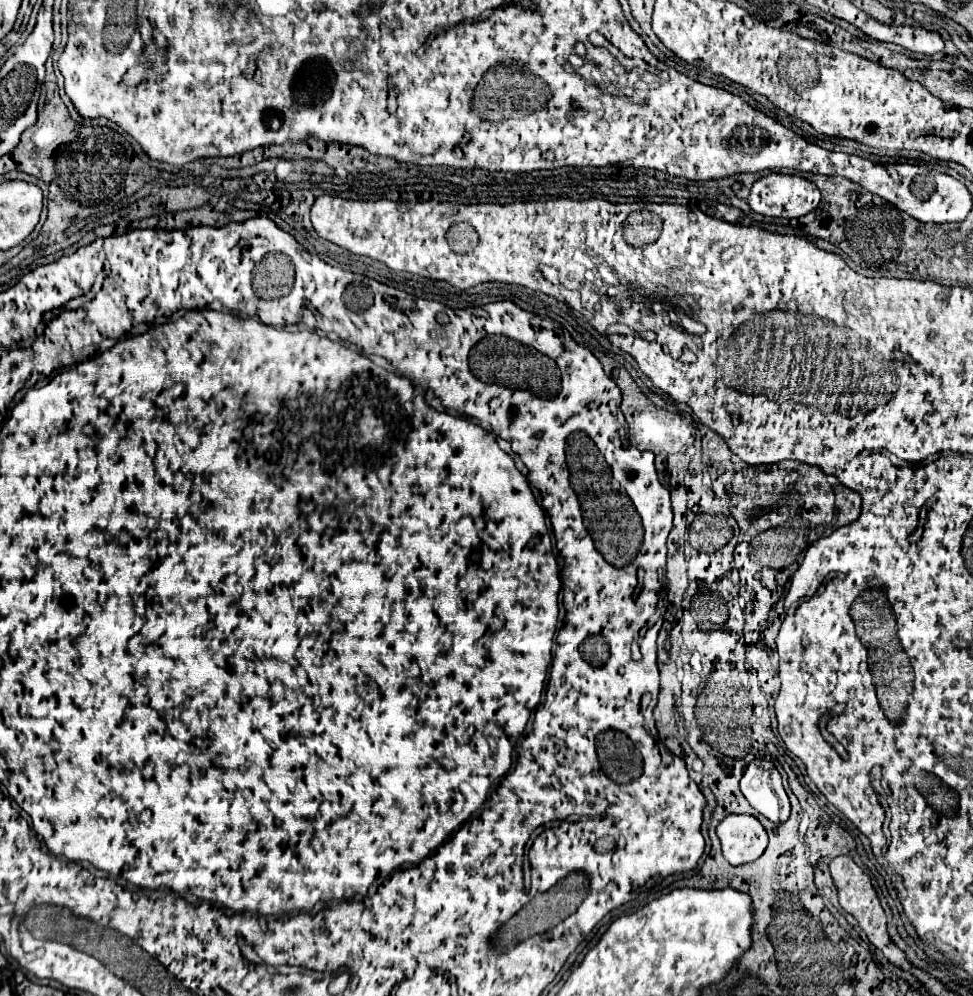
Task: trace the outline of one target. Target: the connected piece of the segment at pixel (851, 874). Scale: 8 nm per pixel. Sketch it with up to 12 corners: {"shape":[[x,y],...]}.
{"shape":[[849,856],[831,862],[841,908],[869,942],[907,971],[867,876]]}

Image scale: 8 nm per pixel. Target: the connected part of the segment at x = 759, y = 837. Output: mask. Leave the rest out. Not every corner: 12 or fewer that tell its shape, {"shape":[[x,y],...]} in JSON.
{"shape":[[729,814],[717,828],[731,864],[757,860],[767,832],[755,816]]}

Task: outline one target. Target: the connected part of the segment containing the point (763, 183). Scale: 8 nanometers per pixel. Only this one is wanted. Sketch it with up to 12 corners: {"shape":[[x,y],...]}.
{"shape":[[801,176],[757,180],[749,208],[801,218],[819,206],[817,186]]}

